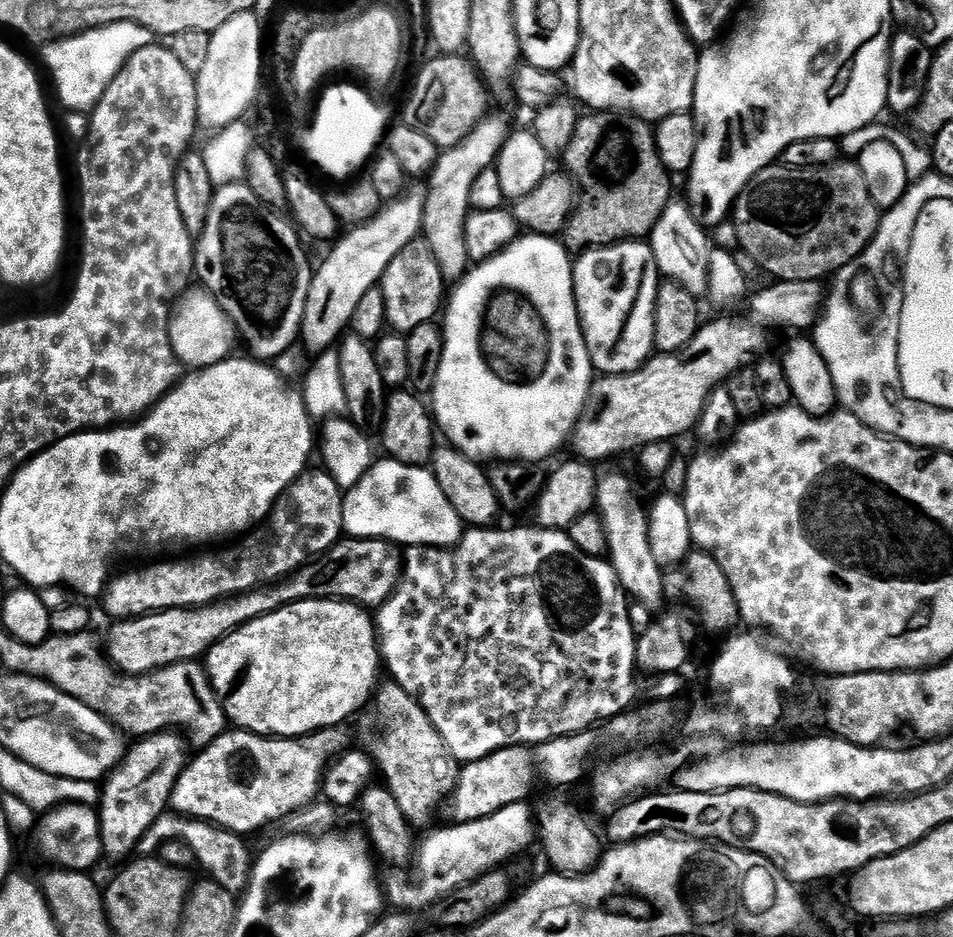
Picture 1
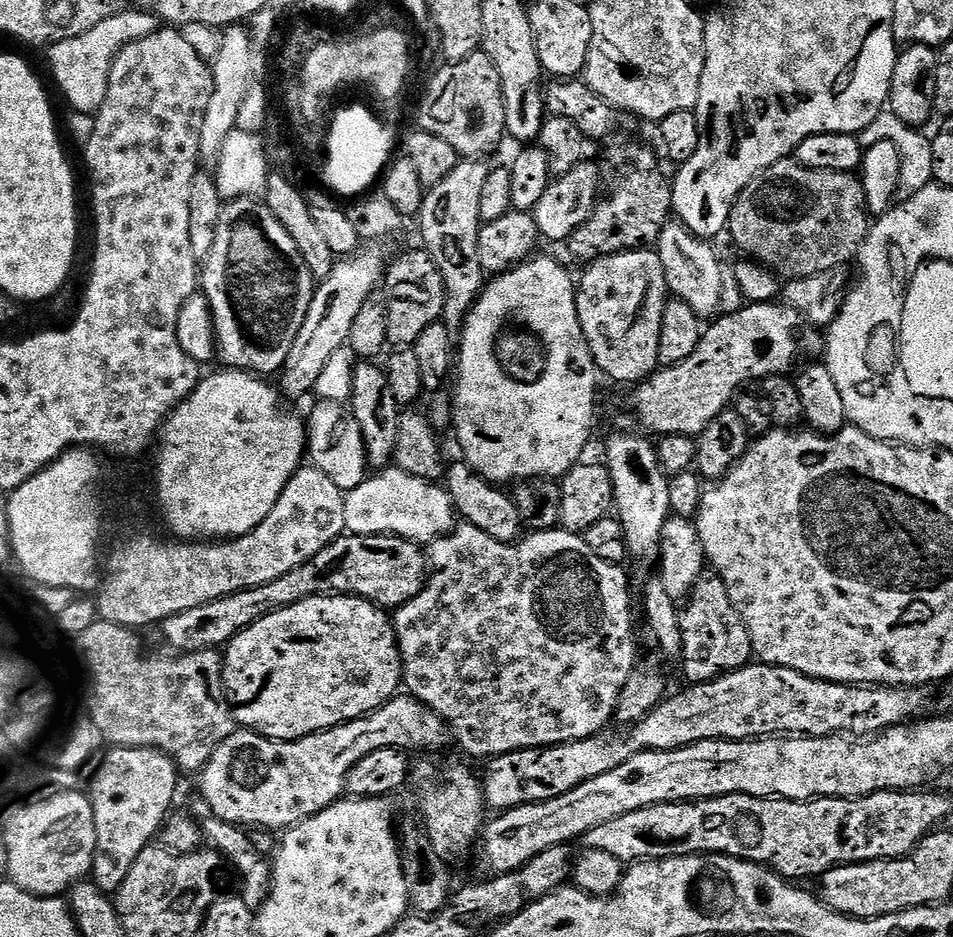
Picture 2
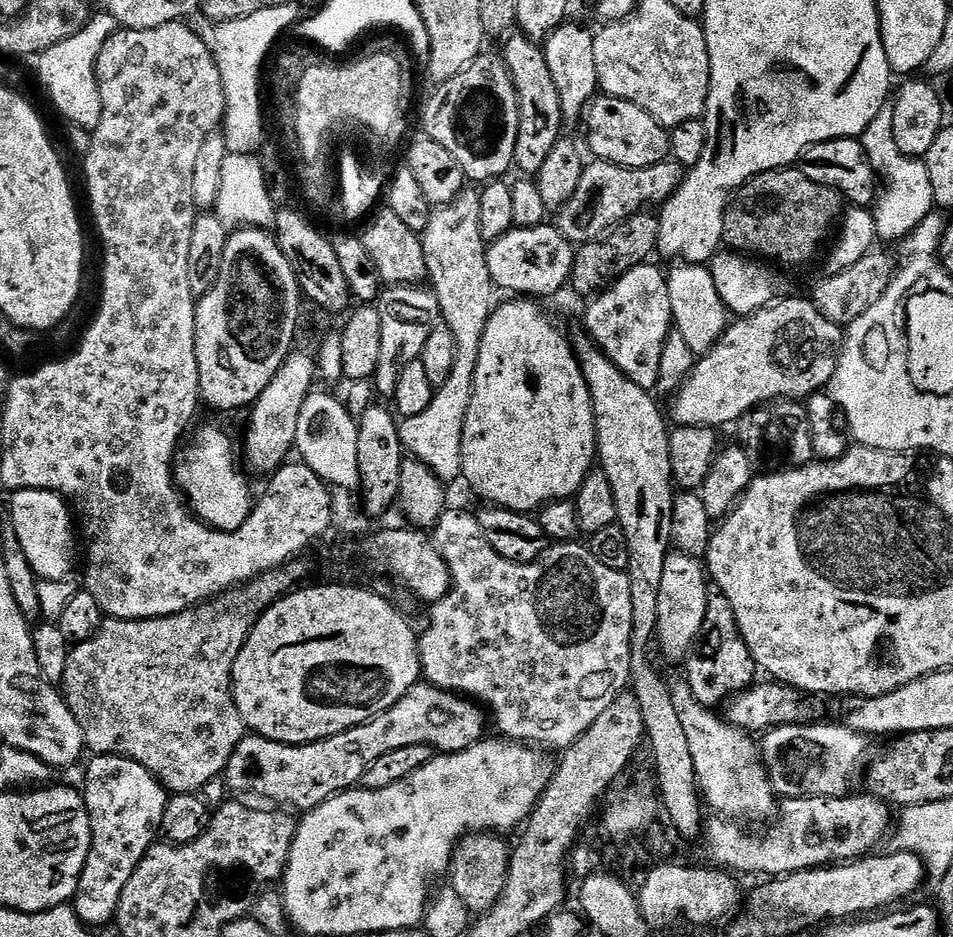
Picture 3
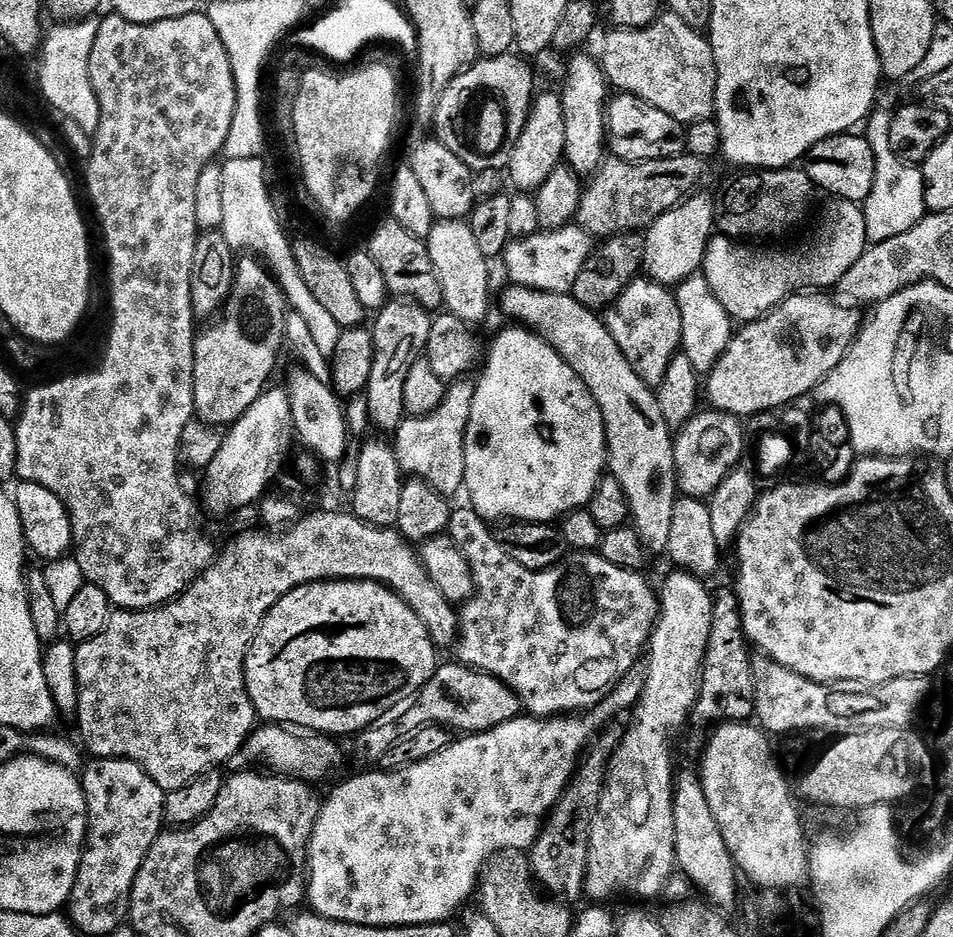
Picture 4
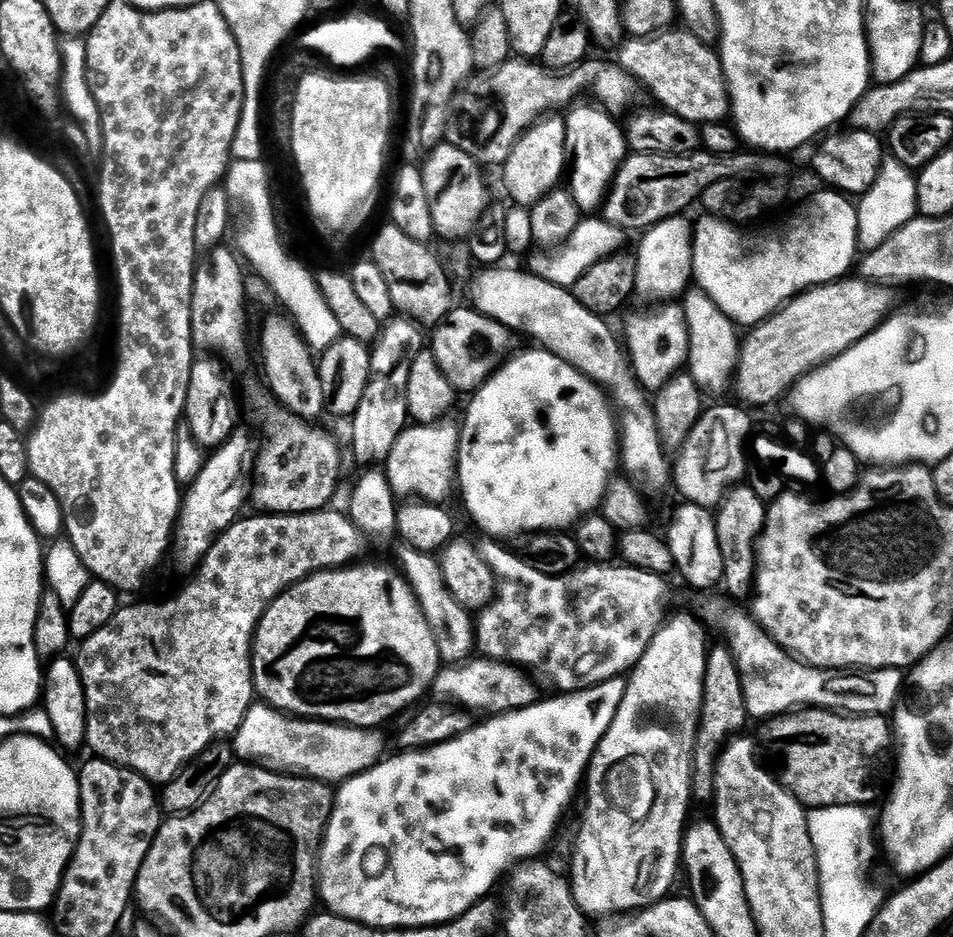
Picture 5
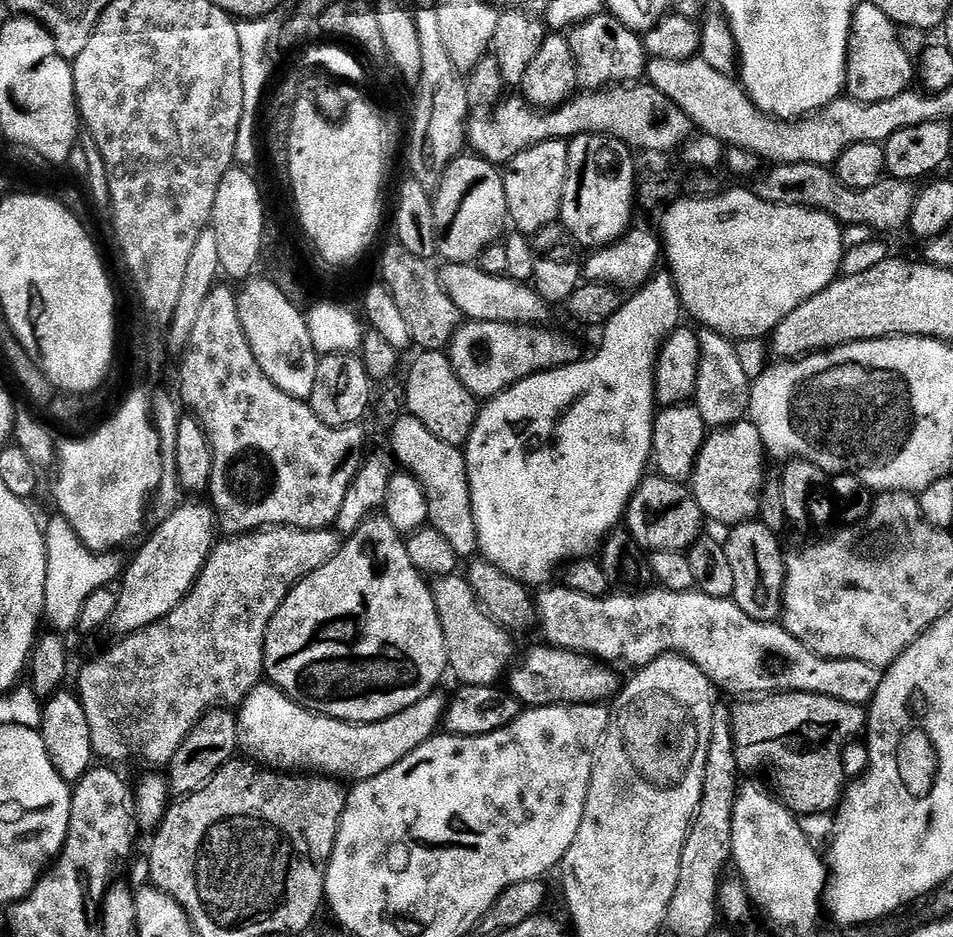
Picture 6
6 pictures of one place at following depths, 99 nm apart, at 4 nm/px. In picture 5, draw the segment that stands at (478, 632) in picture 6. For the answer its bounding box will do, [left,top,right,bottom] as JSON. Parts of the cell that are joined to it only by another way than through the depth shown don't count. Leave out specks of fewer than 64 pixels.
[399,546,477,666]

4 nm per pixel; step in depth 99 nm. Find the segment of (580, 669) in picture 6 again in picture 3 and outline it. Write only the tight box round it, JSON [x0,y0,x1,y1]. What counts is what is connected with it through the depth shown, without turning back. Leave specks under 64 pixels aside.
[226,682,489,810]

